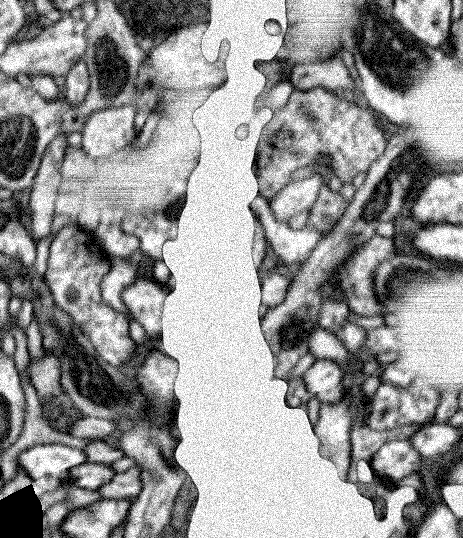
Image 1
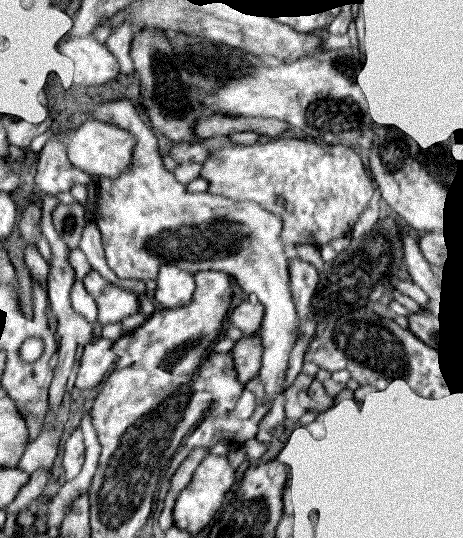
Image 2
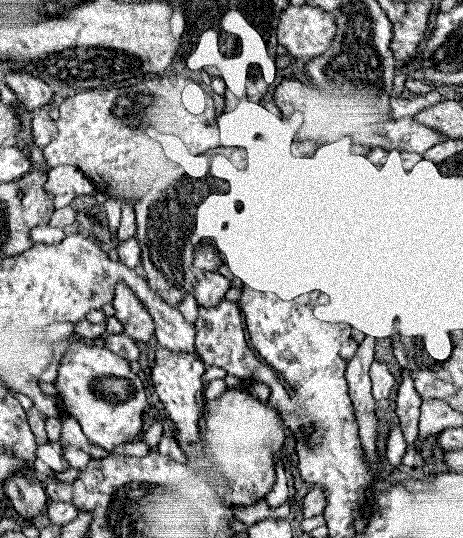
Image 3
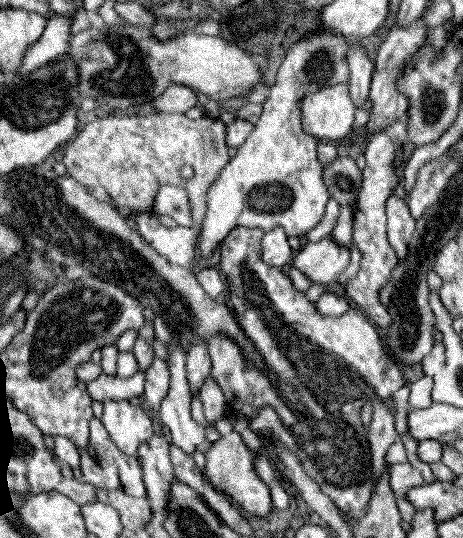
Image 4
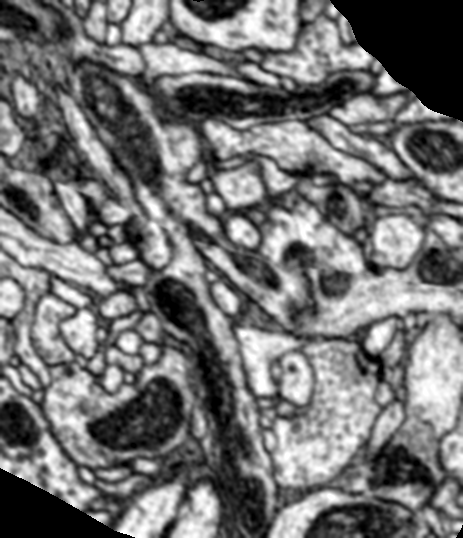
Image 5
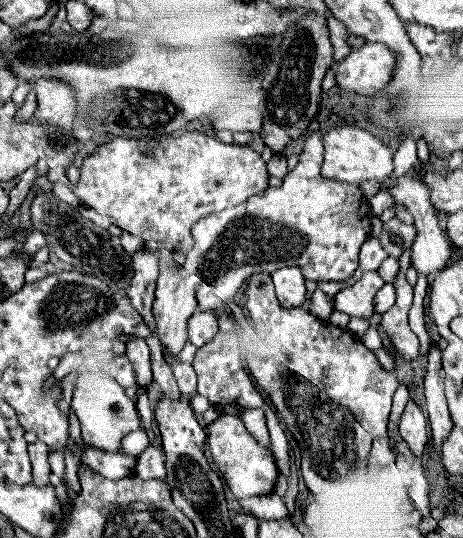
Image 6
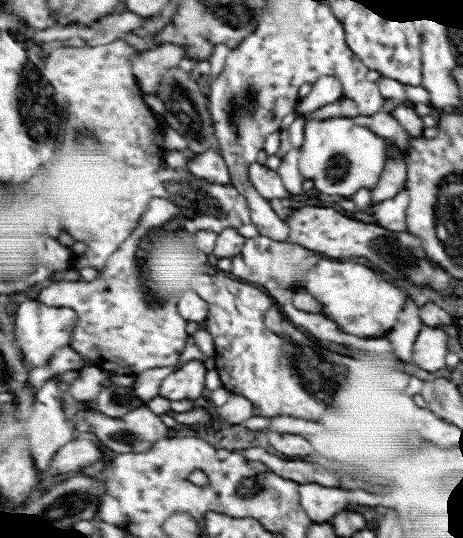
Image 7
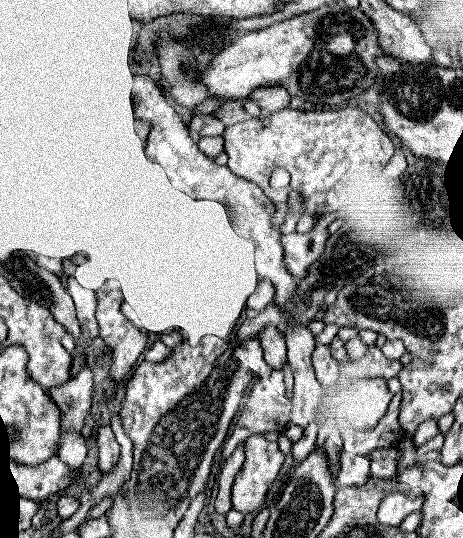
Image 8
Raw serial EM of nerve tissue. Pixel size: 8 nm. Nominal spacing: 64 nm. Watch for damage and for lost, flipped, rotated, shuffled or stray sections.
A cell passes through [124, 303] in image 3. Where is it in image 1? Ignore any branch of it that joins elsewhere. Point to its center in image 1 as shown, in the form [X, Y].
[323, 379]

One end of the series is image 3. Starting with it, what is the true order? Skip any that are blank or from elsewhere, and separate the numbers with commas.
3, 7, 6, 2, 8, 4, 5, 1

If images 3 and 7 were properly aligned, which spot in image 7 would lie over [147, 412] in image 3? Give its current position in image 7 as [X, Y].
[357, 199]

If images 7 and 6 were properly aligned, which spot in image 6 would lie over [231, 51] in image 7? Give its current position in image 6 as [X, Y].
[28, 282]

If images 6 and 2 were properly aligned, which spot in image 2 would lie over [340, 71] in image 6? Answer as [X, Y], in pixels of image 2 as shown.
[120, 66]

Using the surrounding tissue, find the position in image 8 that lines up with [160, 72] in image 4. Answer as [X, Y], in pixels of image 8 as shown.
[292, 65]

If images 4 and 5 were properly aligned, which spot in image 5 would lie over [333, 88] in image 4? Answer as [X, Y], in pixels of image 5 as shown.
[419, 247]

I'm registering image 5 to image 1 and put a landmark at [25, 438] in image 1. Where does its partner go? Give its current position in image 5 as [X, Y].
[168, 16]

